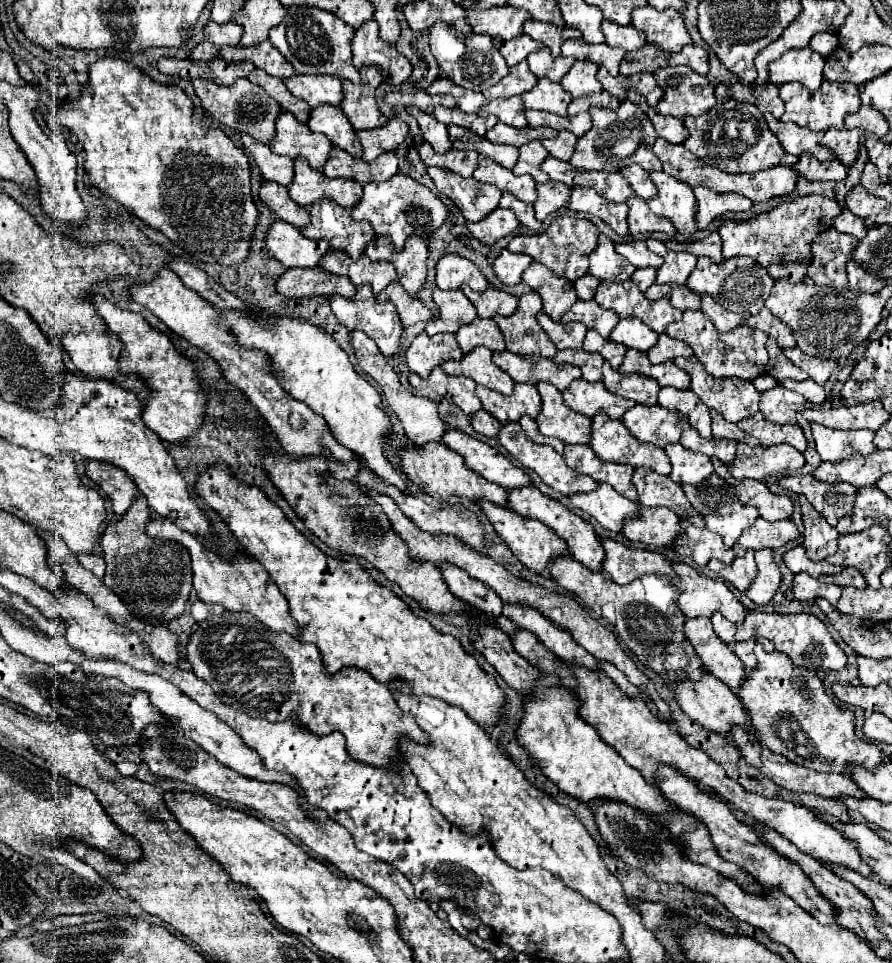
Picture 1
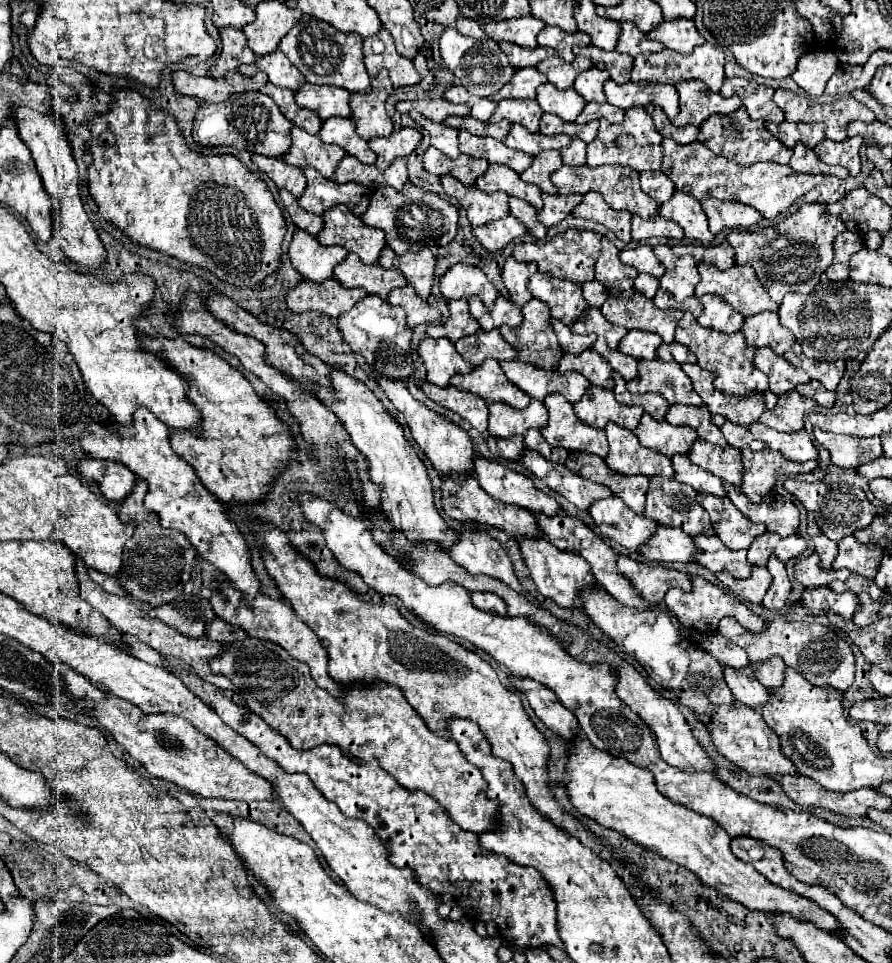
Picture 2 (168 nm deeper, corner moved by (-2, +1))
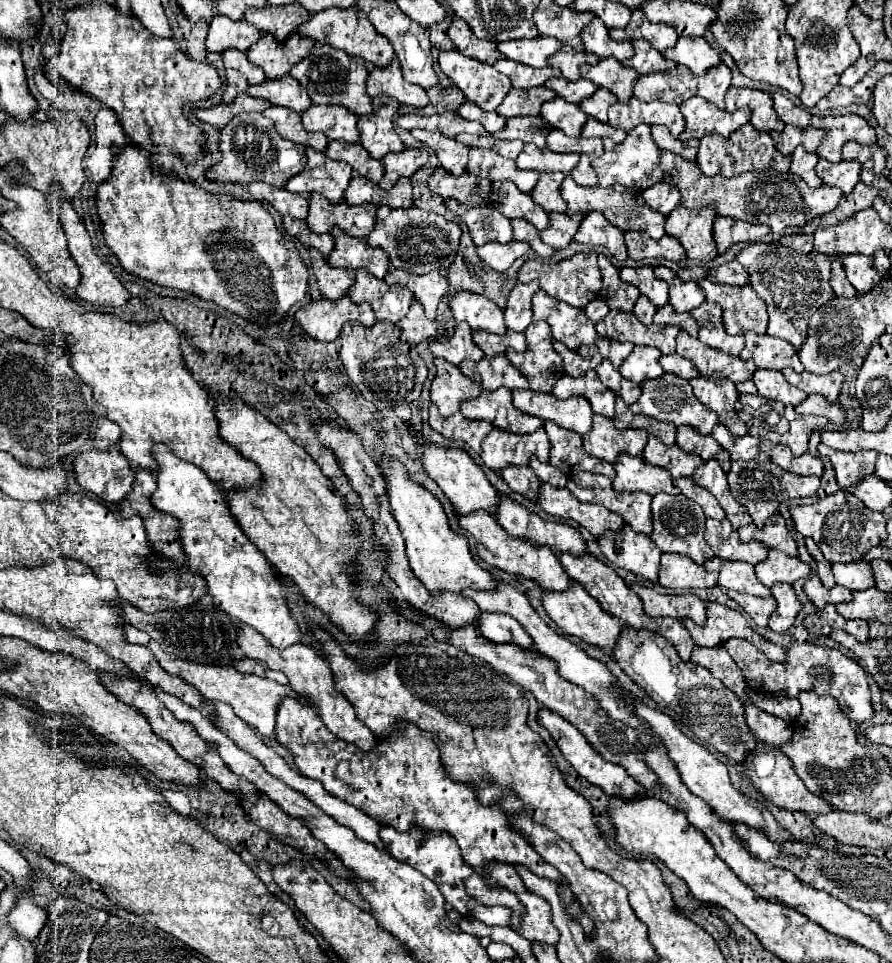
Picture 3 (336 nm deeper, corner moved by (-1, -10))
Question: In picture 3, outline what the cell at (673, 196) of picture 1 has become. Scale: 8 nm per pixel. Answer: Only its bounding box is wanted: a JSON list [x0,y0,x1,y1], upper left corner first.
[665,207,717,261]

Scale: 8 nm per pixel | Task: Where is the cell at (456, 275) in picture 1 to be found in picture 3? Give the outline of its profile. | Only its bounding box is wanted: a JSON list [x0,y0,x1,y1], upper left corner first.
[449,291,505,333]

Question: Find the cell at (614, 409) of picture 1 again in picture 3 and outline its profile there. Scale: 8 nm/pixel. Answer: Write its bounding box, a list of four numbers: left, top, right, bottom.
[583,413,647,463]

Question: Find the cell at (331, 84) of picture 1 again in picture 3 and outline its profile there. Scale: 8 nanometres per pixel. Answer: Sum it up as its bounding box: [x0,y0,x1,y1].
[301,105,359,143]

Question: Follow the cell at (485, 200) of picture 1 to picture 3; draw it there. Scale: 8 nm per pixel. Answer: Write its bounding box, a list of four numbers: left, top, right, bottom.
[447,199,513,245]

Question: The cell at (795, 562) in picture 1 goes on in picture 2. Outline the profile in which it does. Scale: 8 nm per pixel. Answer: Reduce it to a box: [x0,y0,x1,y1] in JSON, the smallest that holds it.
[794,552,842,586]

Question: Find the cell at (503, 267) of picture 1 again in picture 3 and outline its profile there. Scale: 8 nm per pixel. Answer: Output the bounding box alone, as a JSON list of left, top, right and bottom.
[505,281,539,333]

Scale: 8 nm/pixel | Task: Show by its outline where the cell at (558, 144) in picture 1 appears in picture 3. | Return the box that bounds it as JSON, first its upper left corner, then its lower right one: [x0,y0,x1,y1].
[569,155,597,185]

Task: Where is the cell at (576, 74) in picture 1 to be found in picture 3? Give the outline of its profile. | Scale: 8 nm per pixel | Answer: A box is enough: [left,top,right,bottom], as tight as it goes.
[579,87,617,123]

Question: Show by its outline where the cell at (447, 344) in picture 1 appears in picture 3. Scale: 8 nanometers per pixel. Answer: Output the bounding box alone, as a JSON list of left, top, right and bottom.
[431,359,481,415]

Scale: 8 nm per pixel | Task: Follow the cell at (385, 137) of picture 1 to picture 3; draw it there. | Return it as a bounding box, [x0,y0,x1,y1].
[379,147,429,191]

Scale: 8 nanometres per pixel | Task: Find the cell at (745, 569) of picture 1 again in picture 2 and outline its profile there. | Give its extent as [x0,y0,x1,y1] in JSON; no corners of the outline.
[718,568,772,604]

